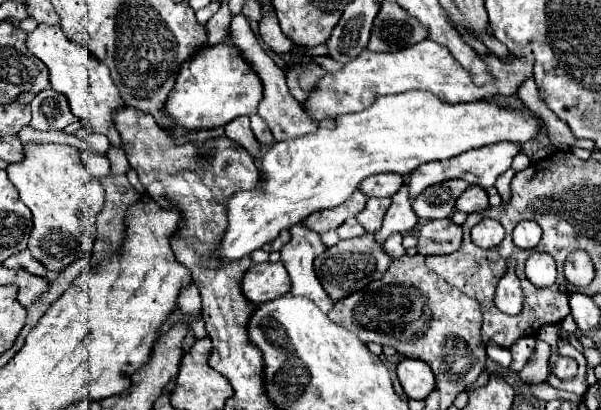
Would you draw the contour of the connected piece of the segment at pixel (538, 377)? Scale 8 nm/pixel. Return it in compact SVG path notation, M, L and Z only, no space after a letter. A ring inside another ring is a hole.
M537 341L535 345L535 353L533 353L533 359L521 369L519 373L519 379L527 385L531 383L541 383L547 379L547 375L551 373L549 371L549 355L551 355L551 347L545 343L545 341Z

